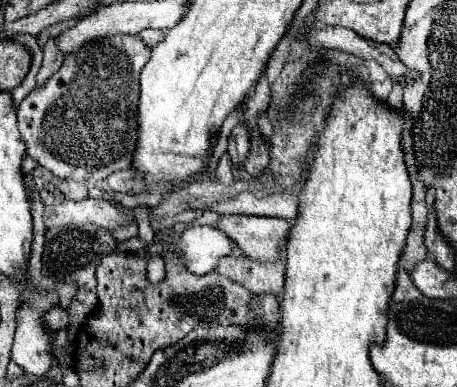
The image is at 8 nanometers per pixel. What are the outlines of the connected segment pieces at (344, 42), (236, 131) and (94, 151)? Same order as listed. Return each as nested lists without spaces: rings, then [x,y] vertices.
[[[310,27],[308,29],[308,39],[316,47],[328,47],[328,49],[340,49],[346,53],[354,53],[360,59],[366,61],[376,61],[380,63],[386,73],[396,79],[396,77],[408,77],[414,75],[414,71],[408,71],[398,57],[394,55],[394,49],[390,45],[378,45],[374,41],[368,41],[354,31],[346,27]]]
[[[238,123],[238,125],[232,129],[232,135],[230,135],[230,139],[228,139],[228,155],[230,155],[230,161],[232,161],[234,167],[240,167],[240,169],[244,167],[248,149],[250,149],[248,131],[242,127],[242,123]]]
[[[112,35],[86,43],[76,55],[70,55],[60,71],[50,77],[50,83],[36,87],[18,107],[18,129],[26,143],[26,155],[54,177],[96,183],[104,181],[114,171],[130,169],[136,143],[136,105],[138,105],[138,75],[150,57],[150,49],[136,35]]]

